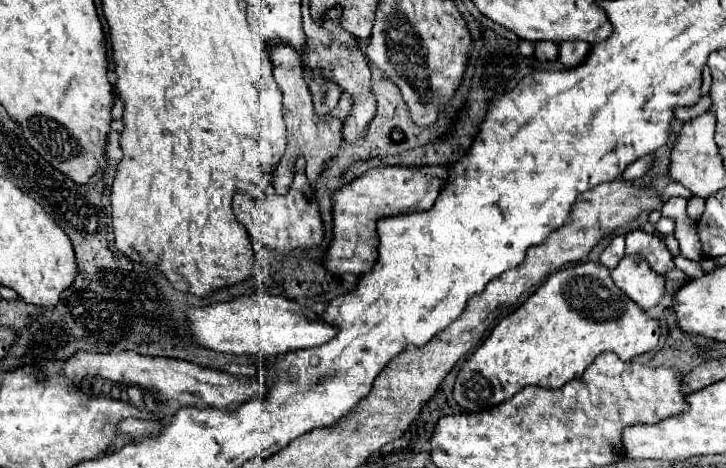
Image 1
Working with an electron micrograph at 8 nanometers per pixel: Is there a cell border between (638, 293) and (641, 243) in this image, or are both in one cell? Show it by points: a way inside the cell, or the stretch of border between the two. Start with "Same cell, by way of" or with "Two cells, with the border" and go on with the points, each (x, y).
Two cells, with the border (625, 256), (638, 256), (638, 258), (645, 259), (647, 265), (649, 265), (650, 267), (650, 270), (655, 271), (657, 275), (664, 276)

